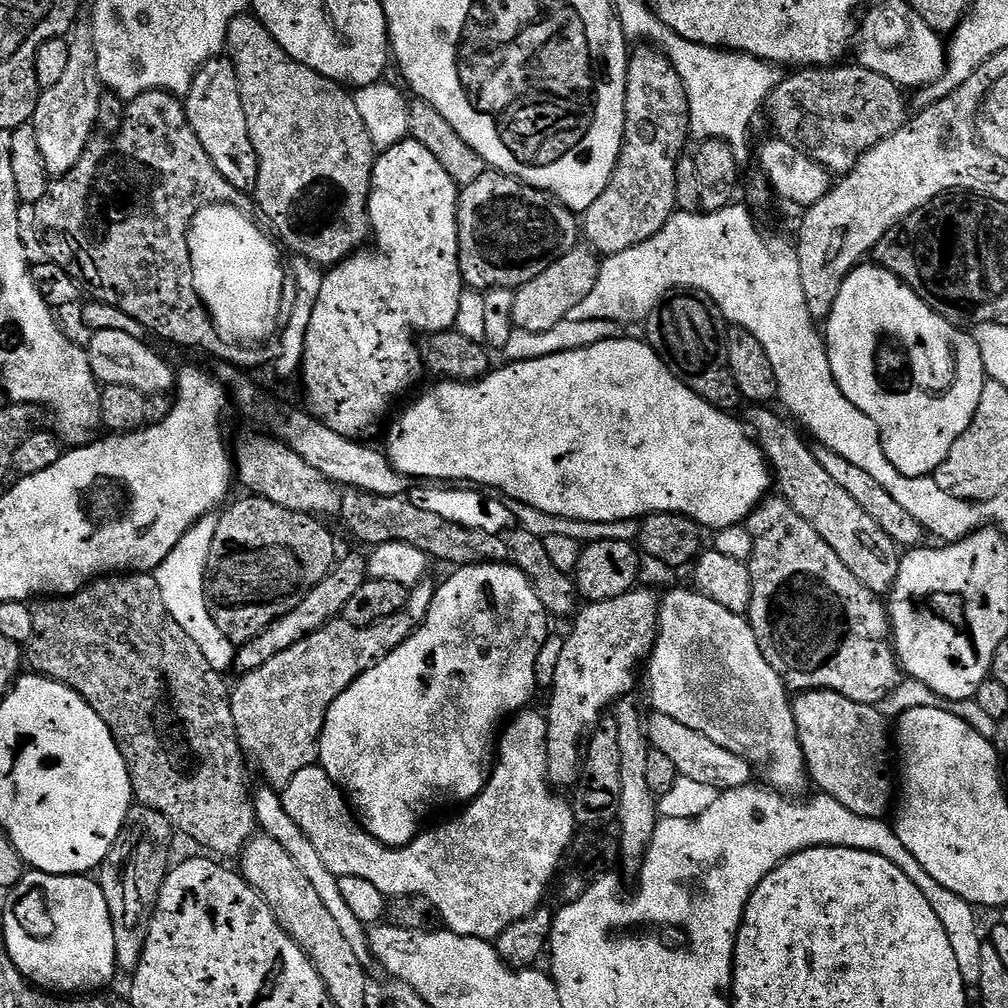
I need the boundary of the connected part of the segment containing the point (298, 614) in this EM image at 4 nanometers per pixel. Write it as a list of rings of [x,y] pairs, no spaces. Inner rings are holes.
[[[341,555],[328,576],[322,578],[322,582],[318,582],[318,586],[314,586],[314,590],[310,590],[310,594],[306,594],[306,598],[302,602],[298,602],[298,606],[294,606],[294,610],[290,610],[290,614],[282,614],[277,620],[270,622],[270,626],[266,626],[266,630],[262,630],[262,634],[250,638],[250,642],[237,647],[235,671],[238,670],[237,673],[243,674],[258,670],[258,666],[266,666],[266,662],[270,662],[270,658],[282,654],[282,650],[290,650],[290,646],[298,646],[298,642],[302,642],[310,634],[322,630],[322,626],[343,617],[346,602],[350,602],[353,594],[369,579],[367,555]]]

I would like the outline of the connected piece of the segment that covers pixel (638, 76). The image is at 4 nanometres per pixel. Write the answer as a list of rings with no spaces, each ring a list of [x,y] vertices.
[[[640,46],[628,58],[628,85],[626,86],[626,122],[624,123],[624,145],[620,147],[620,157],[614,166],[614,174],[602,190],[598,202],[590,206],[582,214],[582,236],[585,241],[601,257],[622,254],[622,250],[630,250],[630,246],[638,246],[662,226],[677,211],[674,194],[674,178],[678,170],[680,157],[685,155],[684,148],[690,141],[690,106],[686,98],[686,86],[674,70],[663,51],[656,46]]]

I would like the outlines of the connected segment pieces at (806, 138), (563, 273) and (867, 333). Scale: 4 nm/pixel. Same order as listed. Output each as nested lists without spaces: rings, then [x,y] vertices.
[[[859,63],[847,64],[793,71],[796,73],[785,75],[766,101],[766,116],[768,112],[776,127],[775,135],[831,174],[847,174],[871,148],[878,146],[880,140],[890,138],[890,134],[898,131],[910,116],[908,104],[904,101],[905,89],[890,82],[890,78],[882,78],[882,74],[874,74],[874,70],[860,67]]]
[[[577,246],[566,254],[557,256],[556,261],[538,278],[526,282],[515,289],[513,322],[522,330],[550,330],[558,326],[558,322],[568,319],[570,310],[594,290],[594,282],[598,282],[598,270],[601,257],[591,247]]]
[[[875,262],[861,263],[845,278],[838,298],[834,298],[834,310],[830,310],[826,327],[830,370],[842,394],[878,426],[882,450],[894,462],[894,470],[912,480],[935,474],[938,466],[946,462],[950,446],[970,426],[978,410],[978,398],[982,398],[986,375],[982,354],[973,337],[926,306],[909,284],[903,284]]]

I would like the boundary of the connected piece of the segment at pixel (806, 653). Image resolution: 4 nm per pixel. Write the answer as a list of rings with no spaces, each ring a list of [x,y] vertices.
[[[765,498],[752,511],[746,521],[746,527],[754,538],[754,550],[752,556],[746,562],[750,570],[750,582],[752,583],[752,601],[746,619],[752,625],[754,638],[758,638],[758,646],[762,650],[766,662],[770,662],[770,666],[774,666],[776,673],[784,679],[785,685],[793,693],[799,694],[809,692],[815,688],[825,688],[850,698],[856,704],[879,706],[902,681],[900,661],[896,658],[896,649],[892,647],[890,639],[890,621],[885,601],[877,593],[871,592],[866,586],[862,586],[862,582],[858,582],[858,578],[854,578],[854,574],[850,574],[850,570],[846,570],[842,558],[838,558],[838,554],[834,554],[834,550],[830,550],[830,546],[826,546],[826,542],[822,542],[818,530],[814,530],[814,526],[810,526],[810,522],[806,522],[806,518],[802,518],[793,508],[789,508],[784,499],[772,499]]]

